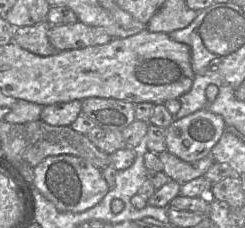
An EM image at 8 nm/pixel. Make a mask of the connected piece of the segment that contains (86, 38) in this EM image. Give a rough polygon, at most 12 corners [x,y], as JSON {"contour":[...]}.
{"contour":[[79,20],[51,26],[48,39],[57,51],[106,44],[102,28]]}

